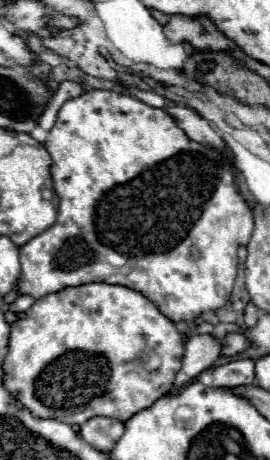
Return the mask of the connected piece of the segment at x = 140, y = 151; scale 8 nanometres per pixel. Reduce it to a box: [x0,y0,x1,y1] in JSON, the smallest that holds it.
[18,90,254,322]

